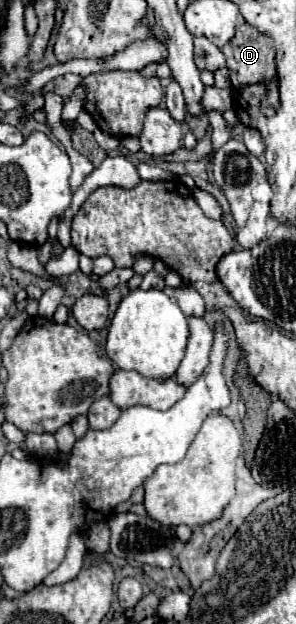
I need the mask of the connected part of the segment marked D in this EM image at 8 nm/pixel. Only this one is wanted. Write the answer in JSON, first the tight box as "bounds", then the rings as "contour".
{"bounds":[222,23,280,109],"contour":[[[242,23],[242,25],[238,25],[236,35],[222,47],[222,53],[224,53],[228,69],[230,69],[232,87],[236,91],[240,91],[246,85],[266,81],[268,91],[266,91],[266,99],[264,99],[262,105],[270,105],[270,107],[278,109],[280,97],[278,97],[278,73],[276,73],[276,63],[274,63],[274,55],[276,55],[274,41],[268,35],[264,35],[262,31],[258,31],[256,27],[248,25],[248,23]]]}

